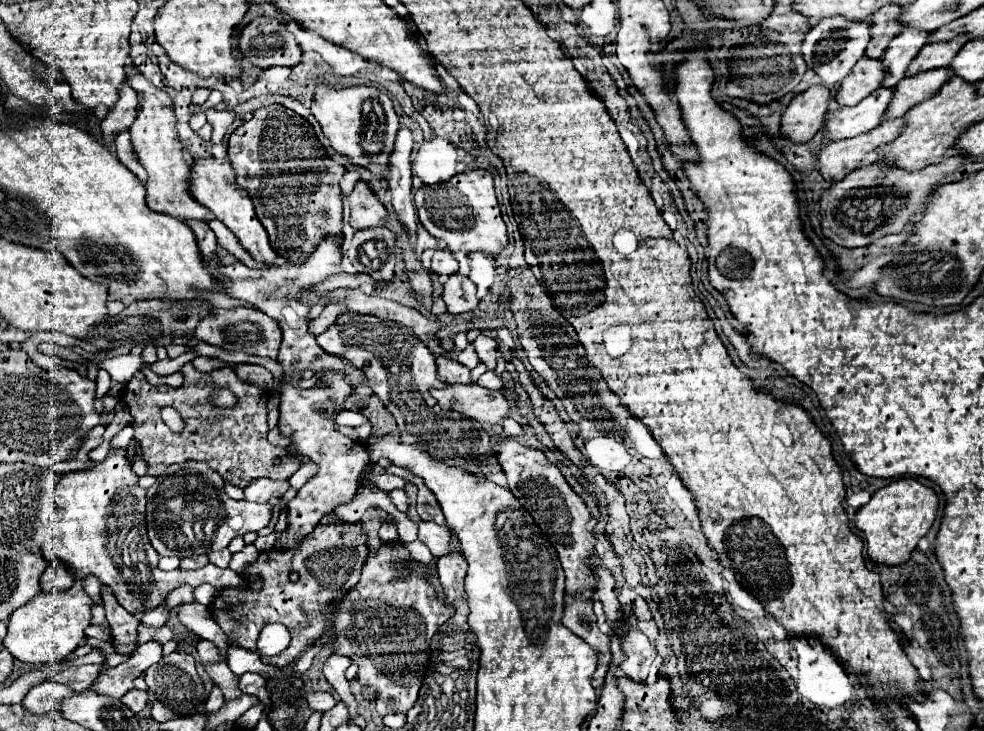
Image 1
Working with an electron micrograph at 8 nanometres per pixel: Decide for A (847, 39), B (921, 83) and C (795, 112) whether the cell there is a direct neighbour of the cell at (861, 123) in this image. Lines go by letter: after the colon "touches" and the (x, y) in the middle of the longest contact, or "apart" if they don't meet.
A: apart
B: touches (888, 104)
C: touches (823, 119)

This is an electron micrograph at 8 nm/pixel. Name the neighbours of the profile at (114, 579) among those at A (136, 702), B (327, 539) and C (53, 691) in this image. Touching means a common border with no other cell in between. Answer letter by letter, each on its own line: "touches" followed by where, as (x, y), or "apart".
A: apart
B: touches (236, 587)
C: apart

